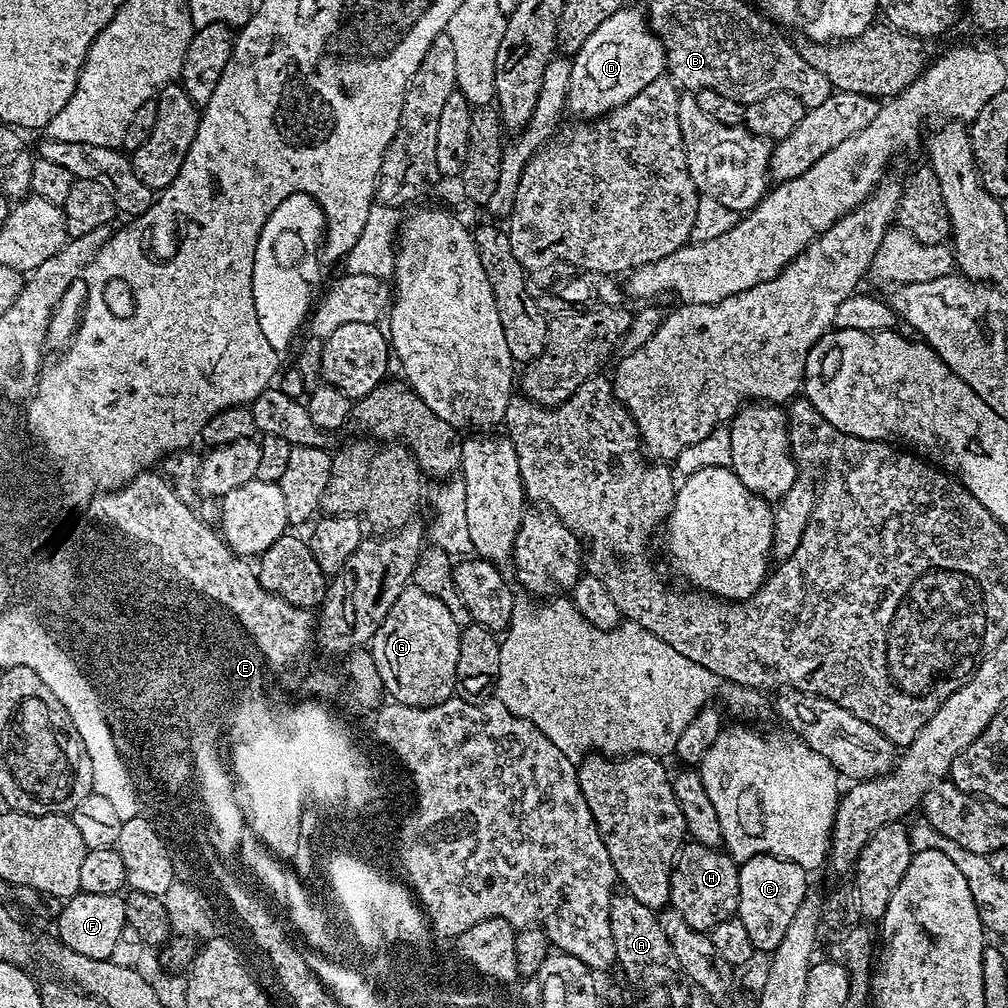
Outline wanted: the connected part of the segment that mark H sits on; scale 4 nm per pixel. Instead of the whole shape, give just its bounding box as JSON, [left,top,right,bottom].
[670,842,740,933]

